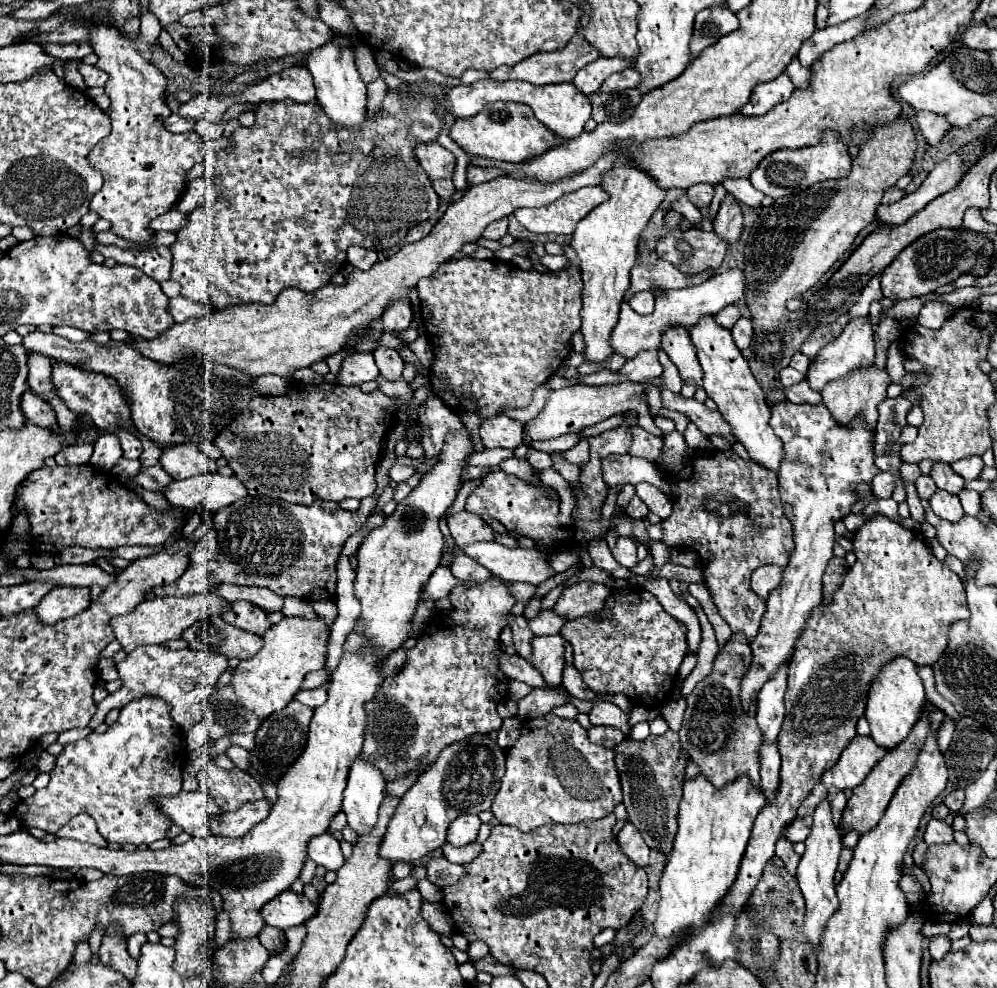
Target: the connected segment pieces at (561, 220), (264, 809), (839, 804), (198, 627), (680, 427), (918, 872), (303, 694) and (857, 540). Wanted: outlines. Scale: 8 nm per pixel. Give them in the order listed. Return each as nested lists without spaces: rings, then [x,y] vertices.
[[[588,186],[542,208],[518,208],[514,216],[526,230],[536,234],[572,234],[576,224],[606,200],[608,194],[600,186]]]
[[[256,800],[244,804],[236,812],[224,812],[220,818],[212,818],[210,834],[224,838],[242,838],[252,826],[262,822],[270,814],[270,804],[266,800]]]
[[[828,790],[828,800],[832,804],[832,814],[834,814],[834,824],[840,826],[842,812],[846,808],[846,796],[842,790]]]
[[[220,616],[196,622],[182,634],[182,638],[188,642],[190,648],[224,654],[226,658],[238,658],[238,660],[252,658],[262,646],[260,636],[228,626]]]
[[[662,408],[662,416],[668,416],[670,420],[676,420],[676,430],[678,430],[680,434],[684,434],[686,426],[690,424],[690,418],[688,418],[688,416],[684,416],[684,414],[680,414],[680,412],[670,412],[670,410],[666,410],[666,408]]]
[[[902,864],[902,873],[903,875],[911,874],[915,876],[924,888],[924,892],[926,892],[926,894],[930,894],[930,882],[927,875],[922,869],[918,868],[915,865],[911,868],[907,868],[904,864]]]
[[[328,682],[316,690],[300,690],[296,694],[296,700],[302,702],[308,708],[318,708],[324,704],[324,698],[328,698]]]
[[[878,516],[874,520],[866,520],[866,524],[854,534],[852,542],[856,564],[848,568],[842,586],[832,596],[832,602],[820,604],[816,610],[812,610],[800,638],[796,640],[788,670],[788,690],[784,698],[786,718],[778,734],[778,750],[782,756],[780,784],[776,798],[760,810],[754,822],[736,884],[732,884],[732,890],[728,890],[728,910],[740,912],[746,906],[754,886],[762,876],[764,866],[774,856],[774,846],[782,836],[782,828],[796,818],[796,810],[802,800],[808,798],[812,788],[820,782],[822,774],[838,762],[842,750],[856,736],[856,722],[860,716],[864,716],[868,686],[880,668],[898,656],[910,658],[916,666],[932,666],[948,646],[950,626],[956,620],[970,618],[960,578],[932,554],[918,530],[908,530],[894,520],[888,520],[886,516]]]

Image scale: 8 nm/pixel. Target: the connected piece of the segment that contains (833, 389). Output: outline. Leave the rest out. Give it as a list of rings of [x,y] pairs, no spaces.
[[[874,364],[868,366],[868,370],[858,370],[856,374],[850,374],[848,378],[836,378],[836,382],[828,382],[828,386],[824,386],[822,400],[828,406],[828,410],[832,412],[834,420],[840,424],[848,424],[850,420],[854,420],[856,416],[864,416],[864,420],[868,422],[868,426],[874,430],[876,428],[876,406],[886,398],[886,388],[890,386],[890,376],[886,370],[876,368]]]

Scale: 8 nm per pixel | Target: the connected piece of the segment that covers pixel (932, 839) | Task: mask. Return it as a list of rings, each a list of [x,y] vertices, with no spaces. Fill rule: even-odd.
[[[930,820],[924,830],[924,842],[930,844],[948,844],[954,842],[952,838],[952,826],[948,826],[944,820]]]

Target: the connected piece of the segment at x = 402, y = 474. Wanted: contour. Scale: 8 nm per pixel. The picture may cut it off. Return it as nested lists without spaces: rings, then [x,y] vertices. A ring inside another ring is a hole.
[[[394,464],[392,470],[390,470],[390,478],[400,484],[400,482],[408,480],[414,472],[416,472],[416,468],[408,468],[408,466],[402,466],[402,464]]]

